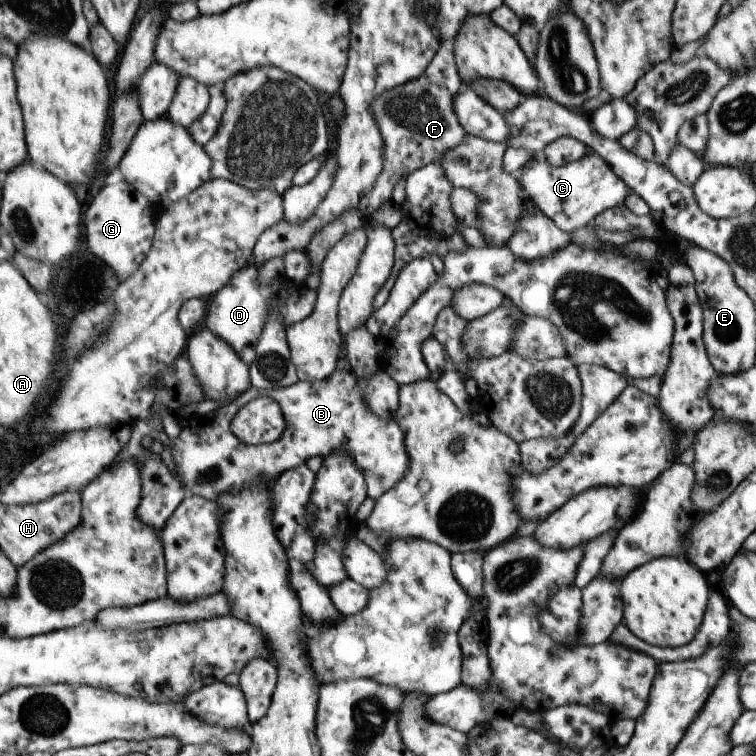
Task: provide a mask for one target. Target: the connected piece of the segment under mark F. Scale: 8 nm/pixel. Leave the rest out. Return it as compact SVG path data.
M443 40L438 43L437 52L419 78L373 98L369 110L383 140L383 168L373 188L359 198L357 209L362 217L368 216L379 207L385 207L390 201L391 190L405 174L411 174L427 163L438 162L447 150L455 148L463 140L466 132L457 124L451 106L455 90L461 83L453 58L453 41Z

